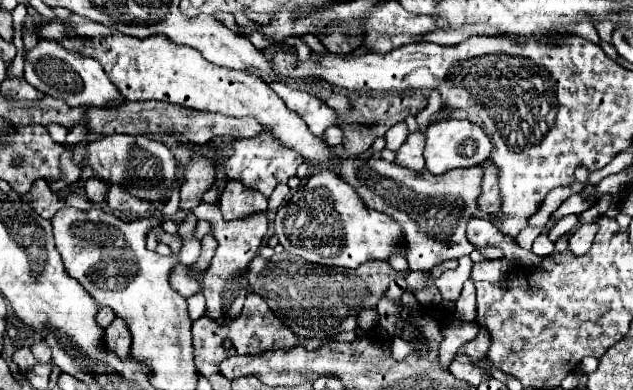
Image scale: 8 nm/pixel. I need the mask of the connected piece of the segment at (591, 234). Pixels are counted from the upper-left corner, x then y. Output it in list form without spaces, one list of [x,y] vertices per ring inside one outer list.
[[[587,223],[587,225],[579,227],[579,231],[575,231],[575,233],[571,235],[571,239],[577,239],[577,253],[575,253],[575,255],[581,257],[581,255],[585,255],[585,253],[591,249],[597,229],[599,229],[597,223]]]

